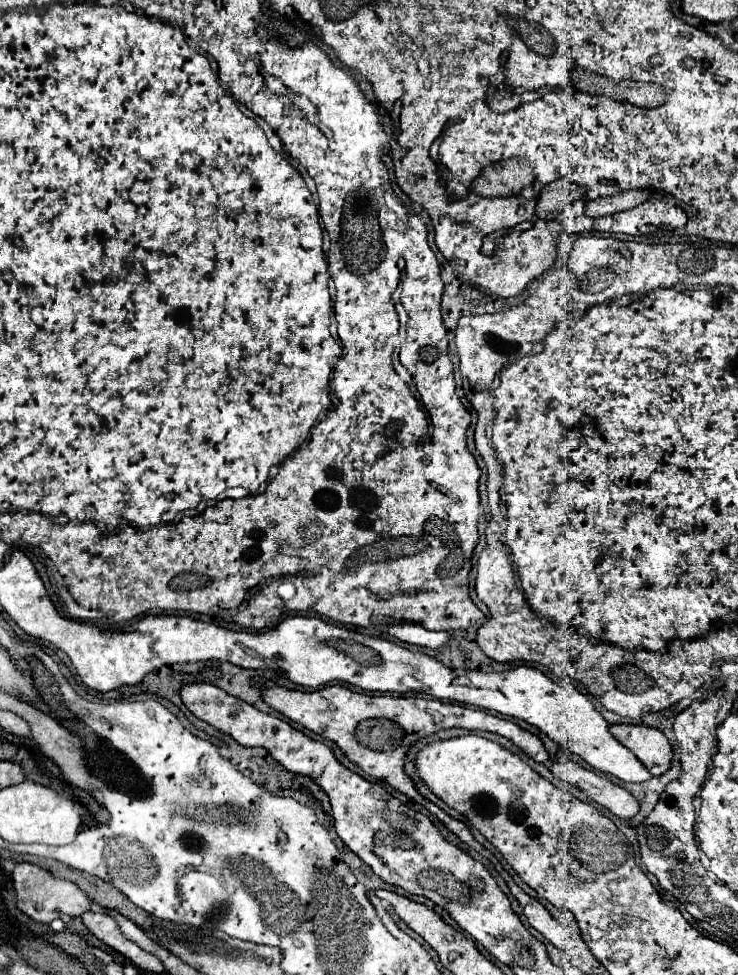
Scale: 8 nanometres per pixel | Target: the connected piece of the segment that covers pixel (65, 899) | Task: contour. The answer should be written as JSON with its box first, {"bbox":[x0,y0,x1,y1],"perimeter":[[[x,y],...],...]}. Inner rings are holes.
{"bbox":[13,862,93,924],"perimeter":[[[29,862],[17,864],[13,870],[13,884],[15,884],[15,892],[17,892],[17,908],[23,914],[27,914],[29,918],[43,922],[43,924],[49,924],[51,920],[59,918],[59,914],[81,916],[81,914],[89,912],[91,904],[93,904],[93,900],[77,884],[57,878],[37,864],[29,864]]]}

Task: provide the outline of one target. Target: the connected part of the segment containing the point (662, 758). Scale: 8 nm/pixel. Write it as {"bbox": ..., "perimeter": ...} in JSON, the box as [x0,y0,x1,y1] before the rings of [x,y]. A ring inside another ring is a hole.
{"bbox":[611,724,673,776],"perimeter":[[[613,724],[611,734],[625,744],[653,776],[659,776],[671,768],[673,748],[661,730],[645,724]]]}

